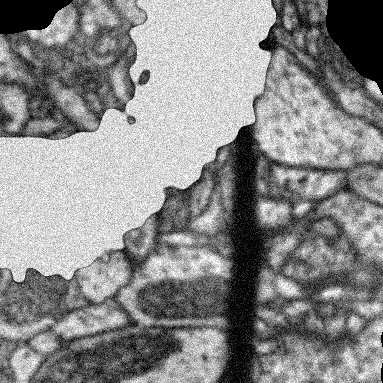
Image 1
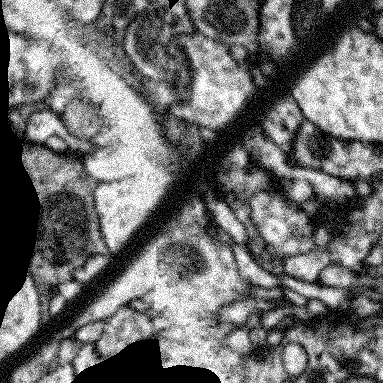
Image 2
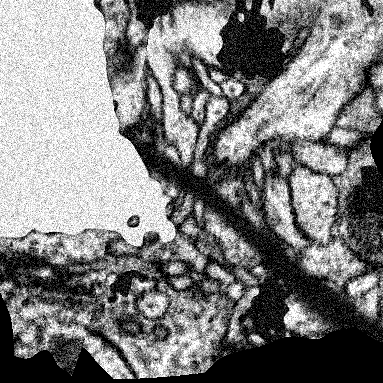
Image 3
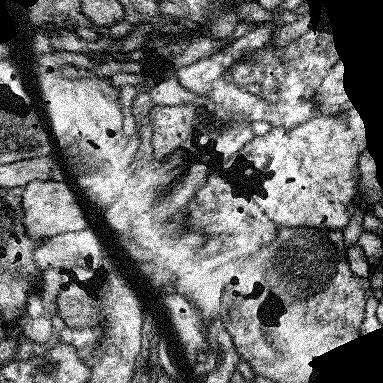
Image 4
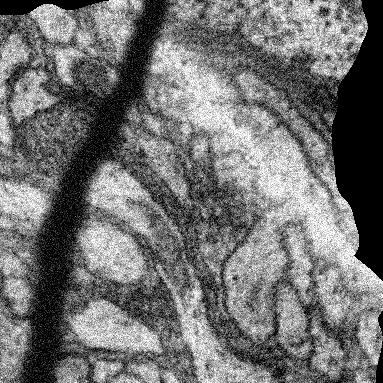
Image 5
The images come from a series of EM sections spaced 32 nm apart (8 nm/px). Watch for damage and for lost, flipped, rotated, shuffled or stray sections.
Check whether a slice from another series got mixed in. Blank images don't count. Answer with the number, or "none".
5

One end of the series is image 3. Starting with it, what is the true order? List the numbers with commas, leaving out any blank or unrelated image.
3, 2, 4, 1

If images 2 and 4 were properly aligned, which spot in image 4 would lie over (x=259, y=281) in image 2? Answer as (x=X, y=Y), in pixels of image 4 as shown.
(x=120, y=92)

